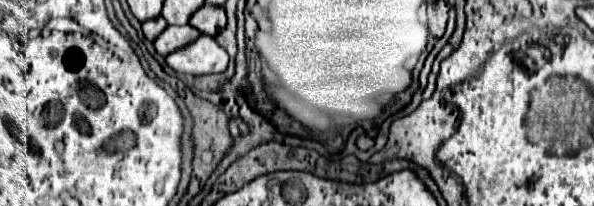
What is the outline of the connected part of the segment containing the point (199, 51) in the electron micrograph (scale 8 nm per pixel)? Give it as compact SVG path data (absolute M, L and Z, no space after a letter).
M200 34L194 44L190 42L178 52L168 54L166 64L180 74L220 74L228 66L228 54L212 36Z

